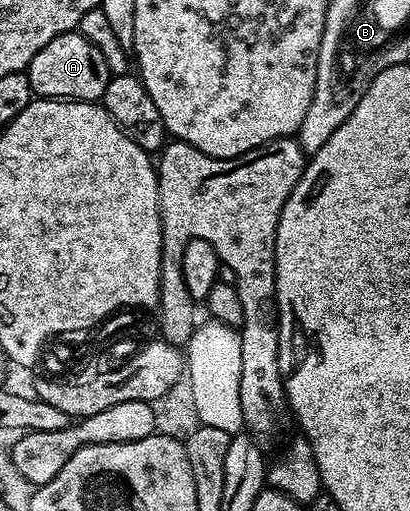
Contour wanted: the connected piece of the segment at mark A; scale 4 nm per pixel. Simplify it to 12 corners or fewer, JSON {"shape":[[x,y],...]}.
{"shape":[[78,30],[53,37],[26,73],[36,96],[102,100],[112,76]]}

